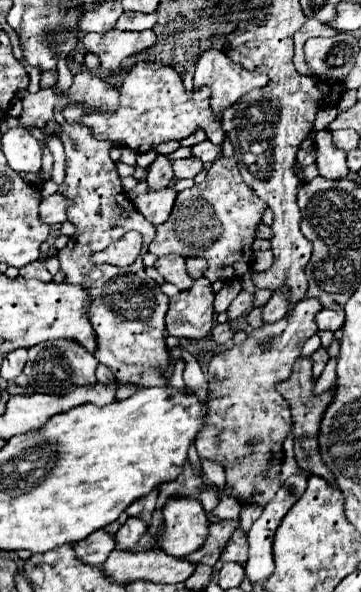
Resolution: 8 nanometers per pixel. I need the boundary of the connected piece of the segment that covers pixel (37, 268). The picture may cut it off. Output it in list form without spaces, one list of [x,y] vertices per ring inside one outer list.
[[[41,260],[23,266],[19,270],[19,276],[23,276],[23,278],[37,278],[37,280],[43,280],[43,282],[53,282],[53,274],[47,272],[47,268],[45,268],[45,264]]]

